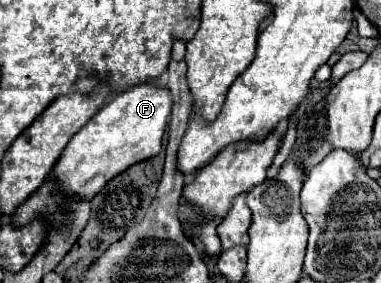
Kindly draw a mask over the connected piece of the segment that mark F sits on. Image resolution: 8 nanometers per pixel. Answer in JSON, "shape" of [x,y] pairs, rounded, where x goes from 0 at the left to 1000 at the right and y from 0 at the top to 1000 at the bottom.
{"shape":[[[391,286],[349,300],[333,322],[291,343],[249,399],[249,413],[207,470],[197,470],[186,484],[160,562],[150,569],[150,583],[134,604],[134,633],[155,633],[155,661],[176,689],[207,689],[218,703],[244,703],[281,654],[281,640],[297,633],[302,618],[312,618],[318,604],[328,604],[328,590],[344,590],[375,562],[407,555],[423,534],[423,498],[428,498],[428,470],[449,420],[449,385],[454,385],[449,322],[438,307],[407,307]]]}

